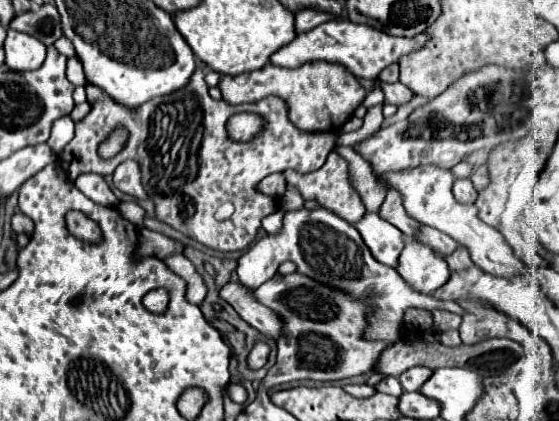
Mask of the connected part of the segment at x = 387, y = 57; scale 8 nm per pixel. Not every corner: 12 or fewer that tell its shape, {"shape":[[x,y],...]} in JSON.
{"shape":[[349,18],[299,34],[271,64],[325,60],[355,78],[421,50],[429,34],[397,38]]}

